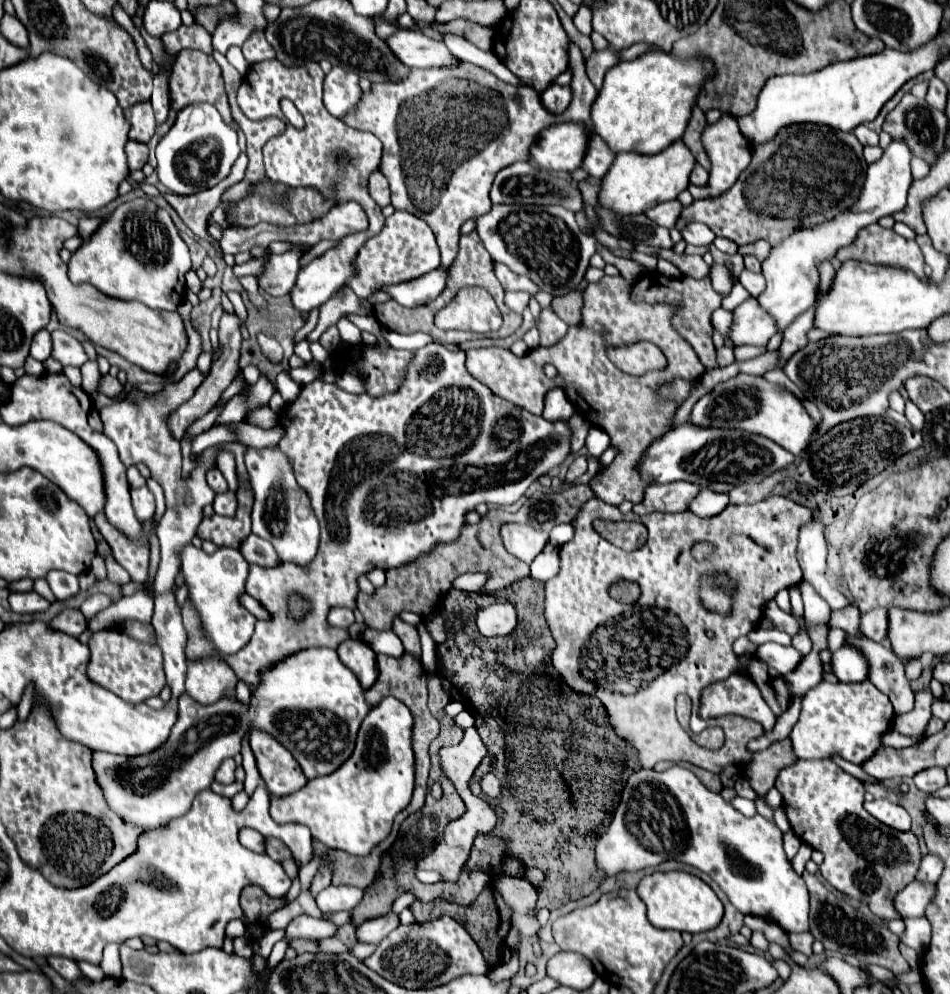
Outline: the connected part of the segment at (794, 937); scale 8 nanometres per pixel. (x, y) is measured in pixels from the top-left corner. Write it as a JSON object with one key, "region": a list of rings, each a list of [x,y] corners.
{"region":[[[803,932],[803,934],[789,934],[789,942],[791,942],[791,946],[795,948],[795,950],[799,950],[799,952],[803,952],[803,954],[807,954],[807,956],[811,956],[813,954],[813,936],[811,936],[811,932]]]}

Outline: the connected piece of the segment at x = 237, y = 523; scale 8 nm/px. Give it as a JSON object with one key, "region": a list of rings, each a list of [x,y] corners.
{"region":[[[239,484],[237,490],[237,516],[223,517],[213,514],[210,517],[203,518],[203,522],[199,524],[197,534],[201,538],[213,540],[217,546],[229,546],[239,549],[239,545],[249,536],[251,532],[251,504],[253,504],[253,494],[249,492],[249,488],[245,488],[243,484]]]}

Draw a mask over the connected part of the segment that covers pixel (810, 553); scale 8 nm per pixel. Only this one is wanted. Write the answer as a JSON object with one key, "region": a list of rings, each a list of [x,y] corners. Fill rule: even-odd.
{"region":[[[813,520],[809,526],[801,528],[799,532],[799,546],[797,546],[797,560],[803,570],[803,580],[809,582],[815,592],[833,608],[843,608],[851,604],[839,590],[835,590],[827,576],[825,576],[825,560],[827,560],[827,544],[823,538],[823,524]]]}

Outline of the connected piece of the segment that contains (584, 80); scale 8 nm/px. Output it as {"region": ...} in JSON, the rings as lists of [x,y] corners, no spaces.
{"region":[[[569,42],[569,68],[571,68],[571,90],[573,90],[573,100],[569,104],[569,108],[561,114],[561,116],[551,116],[549,112],[545,112],[545,108],[541,106],[539,102],[539,92],[535,92],[533,88],[529,86],[509,86],[507,82],[501,82],[497,76],[493,76],[491,72],[483,70],[483,68],[475,68],[473,64],[461,64],[457,68],[431,68],[431,70],[413,70],[411,76],[407,76],[407,80],[399,80],[395,84],[373,84],[373,90],[371,92],[365,92],[363,94],[363,100],[359,104],[359,110],[355,110],[353,114],[345,116],[343,122],[351,124],[353,128],[365,128],[369,132],[373,132],[381,142],[383,142],[383,158],[381,158],[381,164],[379,164],[379,170],[387,176],[389,180],[389,186],[391,186],[391,204],[395,206],[395,210],[407,210],[407,212],[413,212],[415,216],[419,216],[421,220],[425,220],[435,238],[437,238],[437,244],[441,248],[441,268],[447,268],[455,256],[457,256],[457,244],[459,244],[459,230],[461,226],[469,220],[469,218],[479,218],[483,214],[487,214],[491,210],[491,200],[489,200],[489,190],[491,190],[491,184],[493,184],[493,178],[495,178],[495,172],[499,172],[499,168],[505,168],[507,164],[513,164],[517,160],[527,160],[527,148],[535,142],[535,136],[539,136],[539,132],[543,128],[547,128],[549,124],[557,124],[557,122],[589,122],[589,110],[591,110],[591,104],[595,100],[595,94],[597,94],[597,88],[591,84],[591,80],[587,78],[587,72],[585,72],[585,58],[583,58],[583,52],[581,48],[575,44],[575,42]]]}

